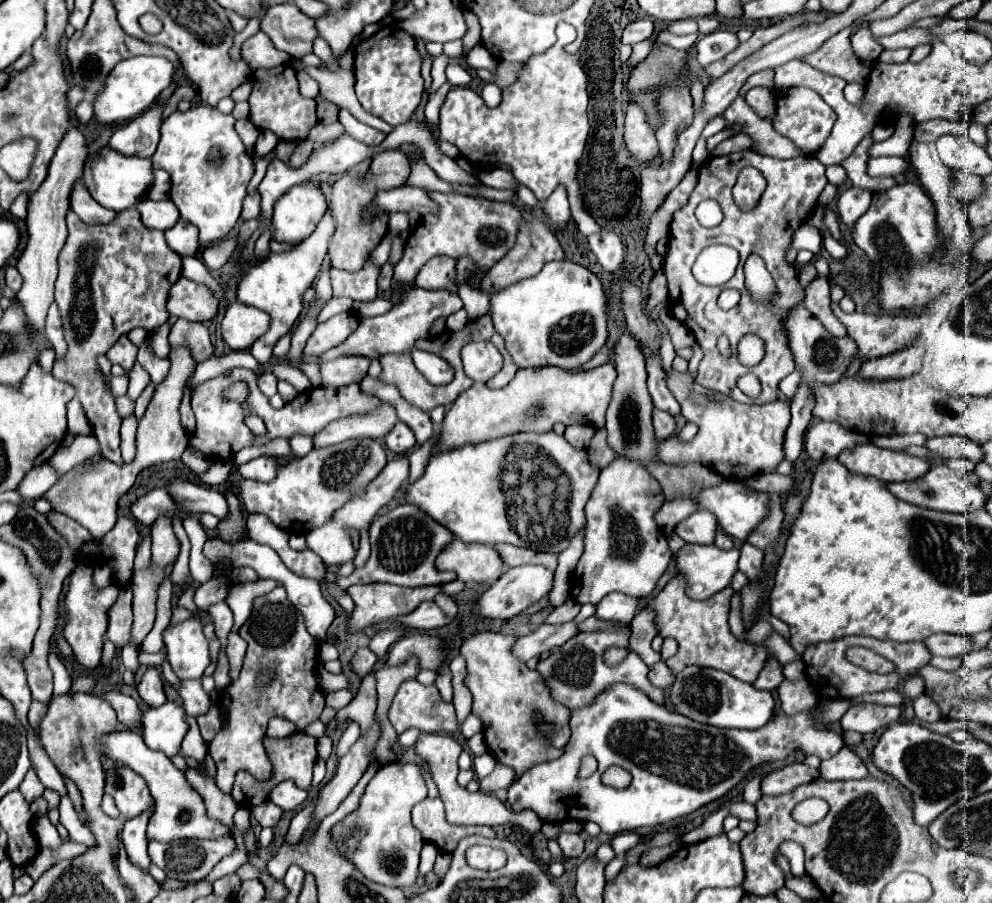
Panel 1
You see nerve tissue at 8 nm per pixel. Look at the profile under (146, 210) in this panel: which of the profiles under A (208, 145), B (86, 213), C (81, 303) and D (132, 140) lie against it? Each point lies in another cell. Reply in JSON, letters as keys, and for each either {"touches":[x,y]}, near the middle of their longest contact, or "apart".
{"A":{"touches":[176,207]},"B":"apart","C":{"touches":[145,224]},"D":"apart"}

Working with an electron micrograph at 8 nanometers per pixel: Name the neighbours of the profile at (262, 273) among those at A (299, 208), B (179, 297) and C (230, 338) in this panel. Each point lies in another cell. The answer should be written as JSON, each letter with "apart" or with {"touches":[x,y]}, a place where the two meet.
{"A":{"touches":[314,229]},"B":"apart","C":{"touches":[263,311]}}

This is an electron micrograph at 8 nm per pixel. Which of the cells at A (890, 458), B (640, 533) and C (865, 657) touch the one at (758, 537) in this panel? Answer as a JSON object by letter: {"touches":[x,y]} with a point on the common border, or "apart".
{"A":"apart","B":"apart","C":"apart"}

